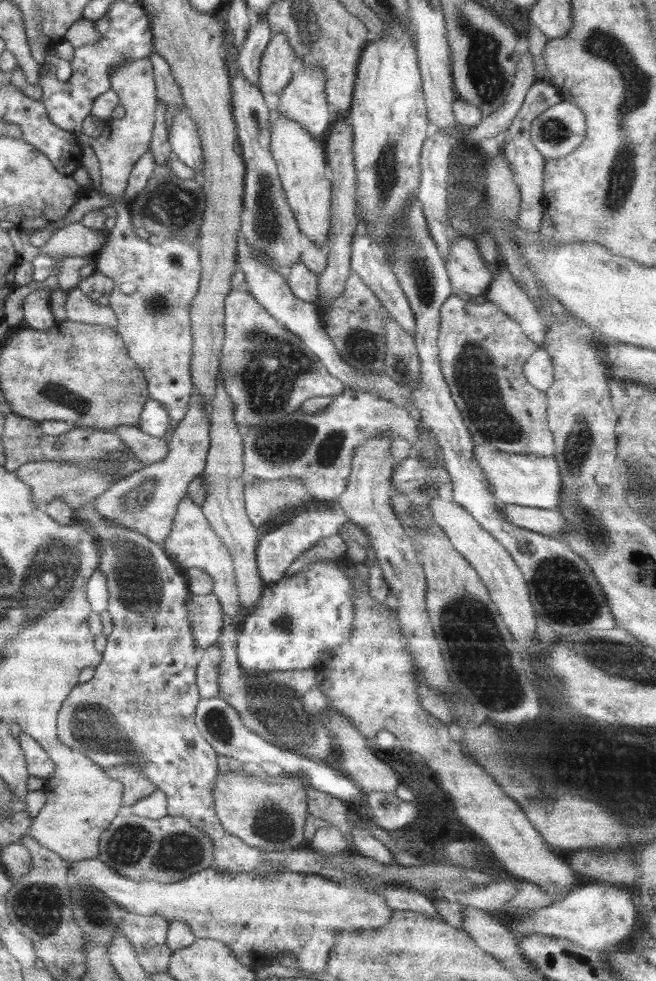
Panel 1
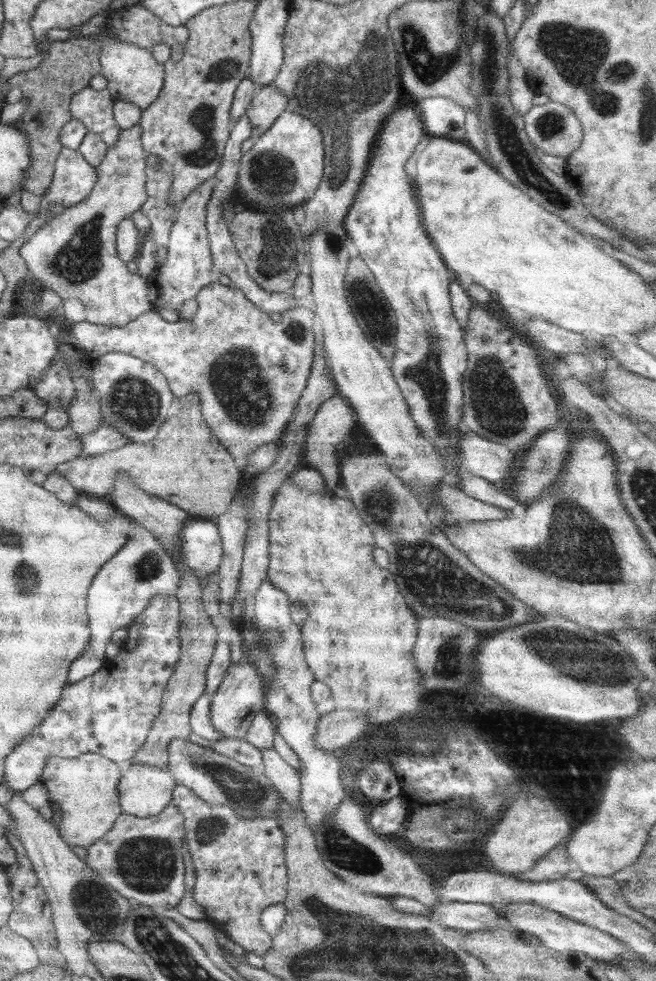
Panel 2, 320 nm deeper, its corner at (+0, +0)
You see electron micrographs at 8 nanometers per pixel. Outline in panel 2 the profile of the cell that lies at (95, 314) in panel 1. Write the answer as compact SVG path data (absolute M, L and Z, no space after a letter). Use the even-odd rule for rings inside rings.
M218 280L201 288L195 299L199 305L196 315L191 319L179 318L176 322L168 322L156 310L152 310L121 327L91 322L73 323L70 334L82 354L92 361L109 352L123 352L152 363L167 379L174 396L180 398L195 392L201 402L202 416L212 434L233 458L242 461L259 446L280 439L292 420L315 357L312 323L316 316L311 309L300 304L281 313L281 321L272 321L269 313L248 300L240 289L221 284Z

